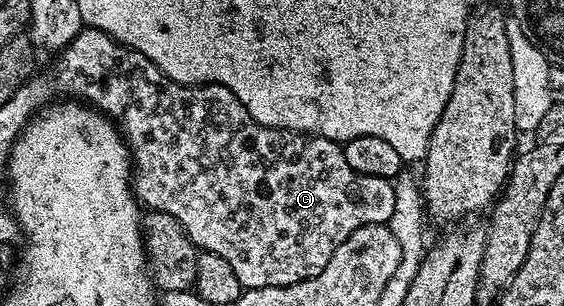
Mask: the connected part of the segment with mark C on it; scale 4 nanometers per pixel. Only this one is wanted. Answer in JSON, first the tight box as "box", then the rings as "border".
{"box":[55,27,395,289],"border":[[[84,27],[80,29],[78,35],[74,37],[71,42],[61,51],[59,62],[55,65],[55,85],[63,92],[63,95],[70,95],[75,99],[82,99],[86,104],[96,108],[100,113],[106,113],[112,121],[116,122],[130,148],[131,156],[133,158],[133,188],[144,206],[147,205],[151,211],[158,211],[160,213],[168,213],[173,215],[173,219],[177,219],[183,224],[183,229],[186,230],[191,242],[195,244],[200,250],[208,253],[216,253],[221,255],[221,259],[225,259],[229,263],[229,267],[233,267],[233,271],[237,271],[237,279],[243,284],[244,289],[260,289],[261,287],[285,287],[292,285],[298,281],[304,281],[310,277],[316,277],[322,269],[327,266],[329,259],[333,259],[333,251],[337,251],[337,247],[341,243],[345,243],[345,239],[349,239],[349,235],[353,235],[353,231],[357,231],[366,225],[387,225],[393,215],[393,199],[395,198],[395,186],[388,178],[374,177],[373,175],[361,175],[357,171],[353,171],[353,167],[349,167],[349,163],[345,163],[345,155],[343,154],[342,144],[338,141],[330,141],[324,137],[317,137],[313,133],[296,133],[294,129],[270,129],[261,123],[257,123],[257,119],[253,119],[253,115],[249,115],[247,106],[241,103],[241,99],[237,99],[237,95],[233,95],[233,91],[229,91],[223,85],[190,85],[180,84],[180,82],[169,79],[159,69],[159,66],[153,64],[149,59],[145,59],[145,55],[141,55],[137,50],[129,48],[128,45],[121,45],[118,41],[113,40],[111,36],[100,29],[93,29]]]}

